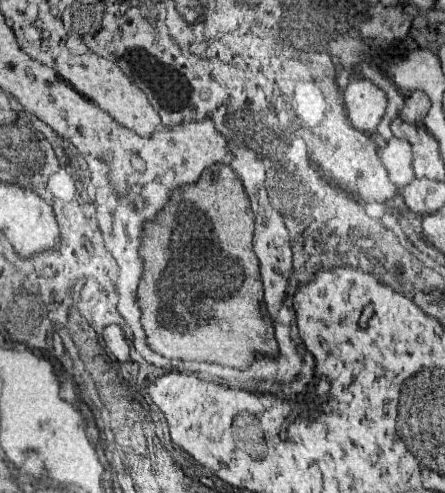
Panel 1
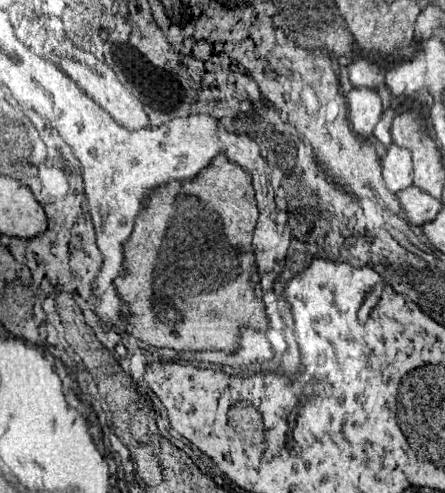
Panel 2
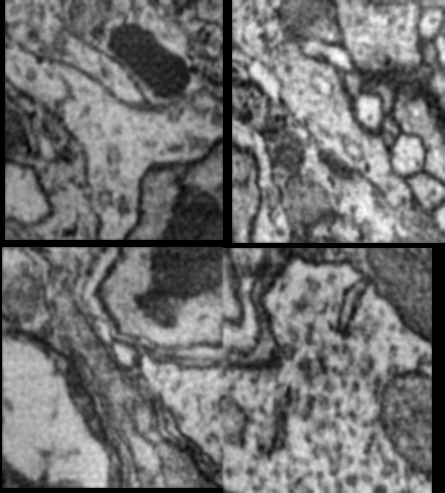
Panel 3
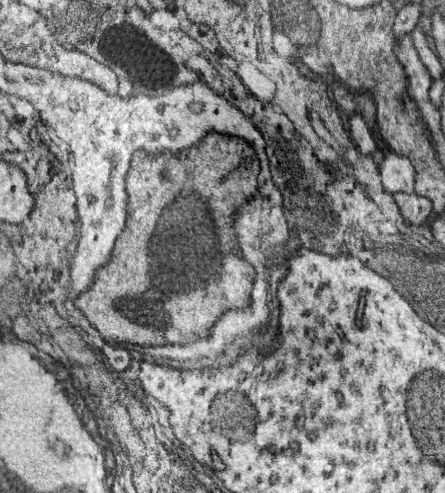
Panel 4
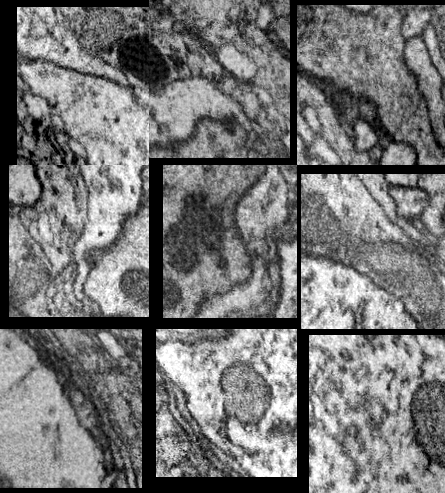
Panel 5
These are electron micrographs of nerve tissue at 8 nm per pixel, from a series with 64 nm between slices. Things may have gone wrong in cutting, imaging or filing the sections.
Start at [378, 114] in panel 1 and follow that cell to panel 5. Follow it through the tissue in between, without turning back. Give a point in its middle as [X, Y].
[365, 138]

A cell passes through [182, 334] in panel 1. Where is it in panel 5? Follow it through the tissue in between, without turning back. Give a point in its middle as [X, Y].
[187, 248]

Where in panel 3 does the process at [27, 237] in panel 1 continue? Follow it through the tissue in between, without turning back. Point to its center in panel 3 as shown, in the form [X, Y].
[16, 193]

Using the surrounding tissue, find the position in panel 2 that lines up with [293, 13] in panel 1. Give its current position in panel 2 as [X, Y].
[294, 12]

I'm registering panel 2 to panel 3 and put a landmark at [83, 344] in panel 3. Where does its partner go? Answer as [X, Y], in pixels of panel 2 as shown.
[80, 345]

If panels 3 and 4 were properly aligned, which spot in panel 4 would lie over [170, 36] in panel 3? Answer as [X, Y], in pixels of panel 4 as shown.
[162, 34]

